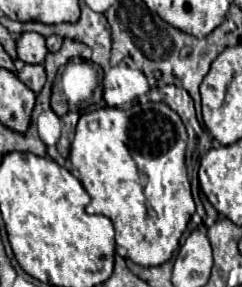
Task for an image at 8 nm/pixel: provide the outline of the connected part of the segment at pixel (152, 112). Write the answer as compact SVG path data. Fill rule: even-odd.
M148 102L146 108L142 104L134 104L130 110L100 108L80 116L76 126L72 148L64 167L82 182L90 196L86 212L108 216L116 230L116 244L122 246L128 258L140 266L148 268L168 262L180 246L180 238L188 226L188 220L196 212L184 164L187 139L180 116L166 104L156 102Z

